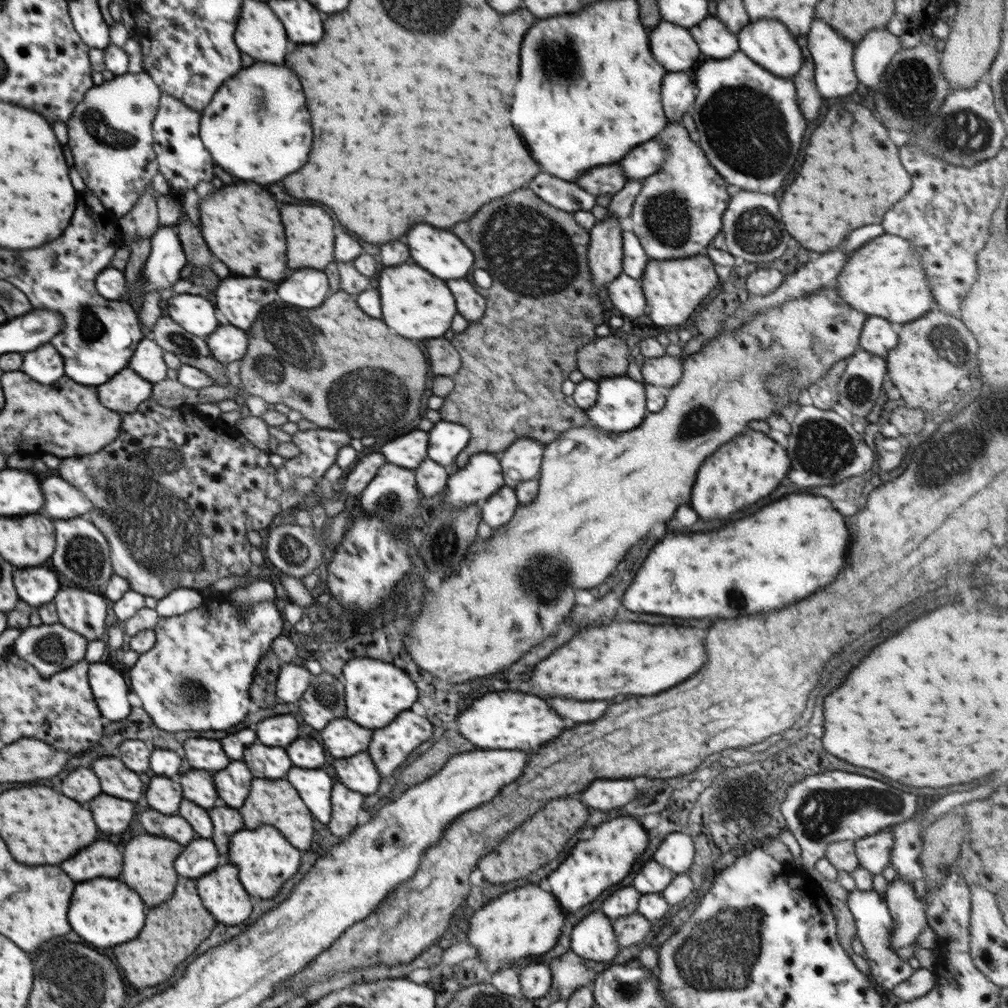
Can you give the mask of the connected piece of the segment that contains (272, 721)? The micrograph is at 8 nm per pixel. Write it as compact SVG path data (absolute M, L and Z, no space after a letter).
M290 714L266 718L256 728L256 734L258 734L260 744L266 744L266 746L282 746L282 748L286 748L288 744L292 744L298 738L298 732L300 732L298 730L298 722Z

